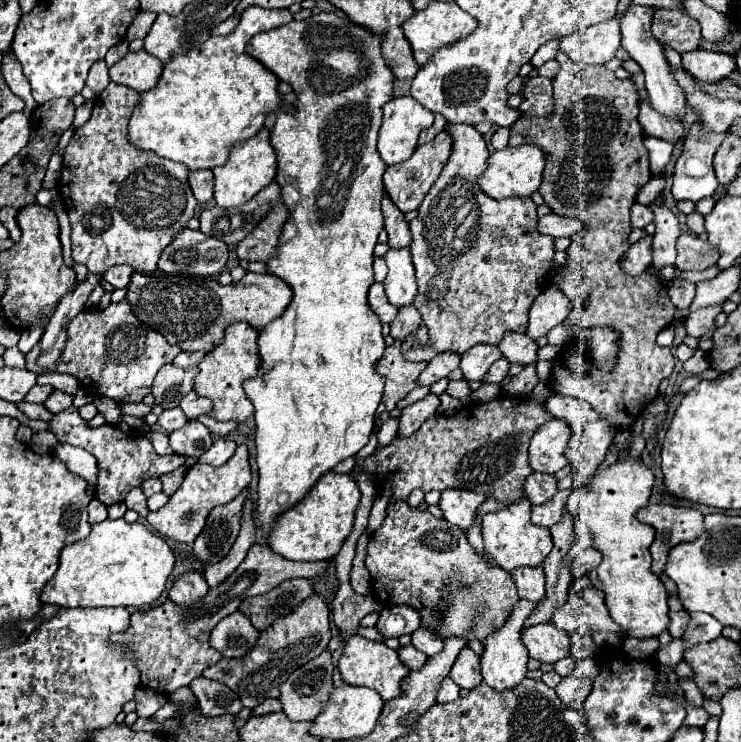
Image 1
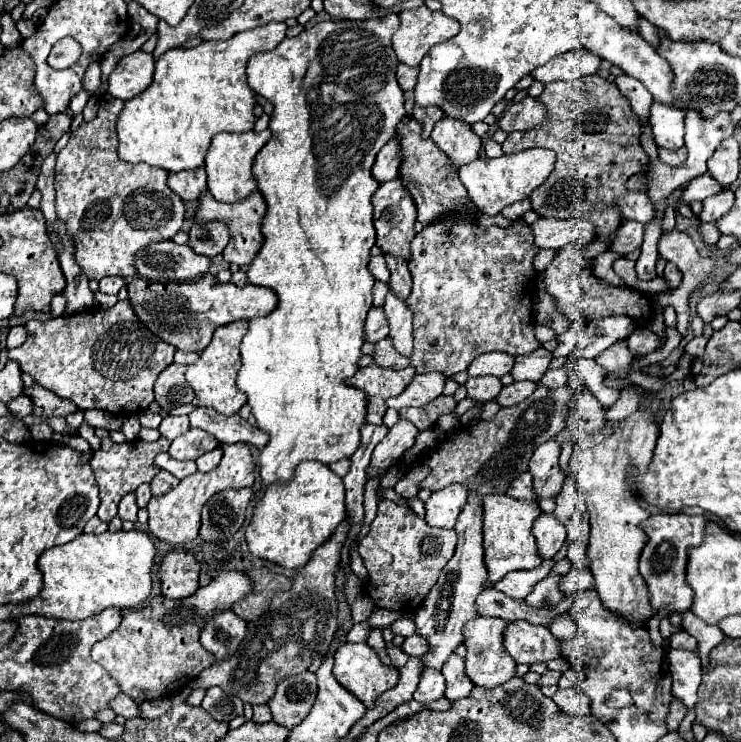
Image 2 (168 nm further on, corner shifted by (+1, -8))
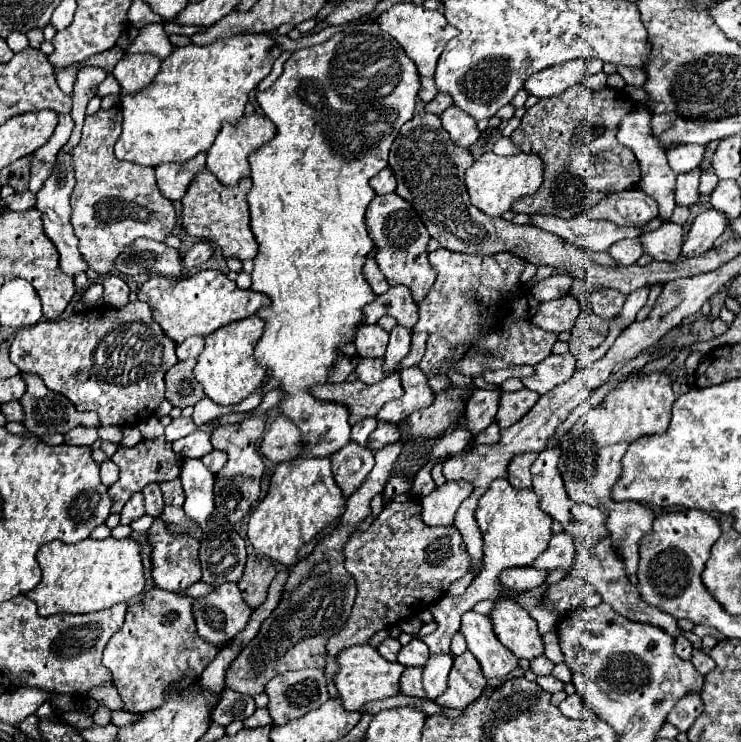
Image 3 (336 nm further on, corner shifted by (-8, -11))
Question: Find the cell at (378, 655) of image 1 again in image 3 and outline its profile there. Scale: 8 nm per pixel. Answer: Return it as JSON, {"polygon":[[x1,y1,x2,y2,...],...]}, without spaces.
{"polygon":[[363,644,363,646,351,646,337,654,337,672,333,676,333,684,339,690,343,708,347,710,359,710,365,702,383,700,389,696,399,694,399,678,405,668,399,662,387,662,379,656,377,648]]}

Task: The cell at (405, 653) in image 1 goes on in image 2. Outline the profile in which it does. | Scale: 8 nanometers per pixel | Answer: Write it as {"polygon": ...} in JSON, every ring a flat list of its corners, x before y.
{"polygon":[[390,645,390,647,386,647,388,649,388,655,390,655,390,659,392,659,392,665,396,667,396,669,402,669,406,663,408,663,408,659,410,659,410,655,406,655,400,647,394,647,394,645]]}

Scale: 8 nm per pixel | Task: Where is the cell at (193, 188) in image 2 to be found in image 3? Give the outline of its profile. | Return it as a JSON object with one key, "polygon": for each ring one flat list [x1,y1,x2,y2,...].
{"polygon":[[199,152,195,158,191,158,187,164,169,162,169,164,157,164,155,166,155,180,165,198,171,202,181,200,183,192,187,190,187,184,193,180,197,172,205,168,205,152]]}

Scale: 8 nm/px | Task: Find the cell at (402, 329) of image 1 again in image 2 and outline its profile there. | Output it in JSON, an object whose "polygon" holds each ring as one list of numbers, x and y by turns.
{"polygon":[[390,337,382,339,376,343,376,353,374,353,374,359,376,359,376,365,380,367,392,367,392,369,404,369,410,365,408,357,396,353]]}

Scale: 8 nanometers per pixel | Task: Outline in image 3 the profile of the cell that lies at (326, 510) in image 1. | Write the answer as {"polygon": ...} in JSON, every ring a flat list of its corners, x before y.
{"polygon":[[297,458,277,464,267,496,249,516,247,536,253,548,275,562,291,566,297,562,297,550,311,542,329,522,345,512,345,500,333,480,329,458]]}

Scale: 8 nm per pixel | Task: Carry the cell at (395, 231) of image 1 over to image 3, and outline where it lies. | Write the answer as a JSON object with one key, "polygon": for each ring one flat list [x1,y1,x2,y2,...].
{"polygon":[[403,286,389,288,385,294,377,296,371,304,363,308,365,324,375,324,381,316,393,316,399,326,413,330,417,324,417,304]]}

